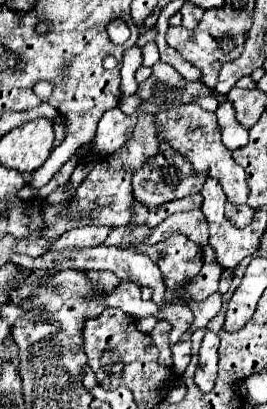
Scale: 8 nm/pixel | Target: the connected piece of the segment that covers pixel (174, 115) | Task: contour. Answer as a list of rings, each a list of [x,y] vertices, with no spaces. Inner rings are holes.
[[[189,103],[189,105],[181,105],[181,107],[173,107],[157,113],[155,123],[157,123],[157,137],[169,143],[175,151],[179,151],[191,165],[195,165],[197,173],[219,179],[229,203],[233,205],[247,203],[249,187],[247,187],[245,171],[233,161],[231,151],[223,145],[215,113],[209,113],[209,111],[205,113],[197,103]]]

